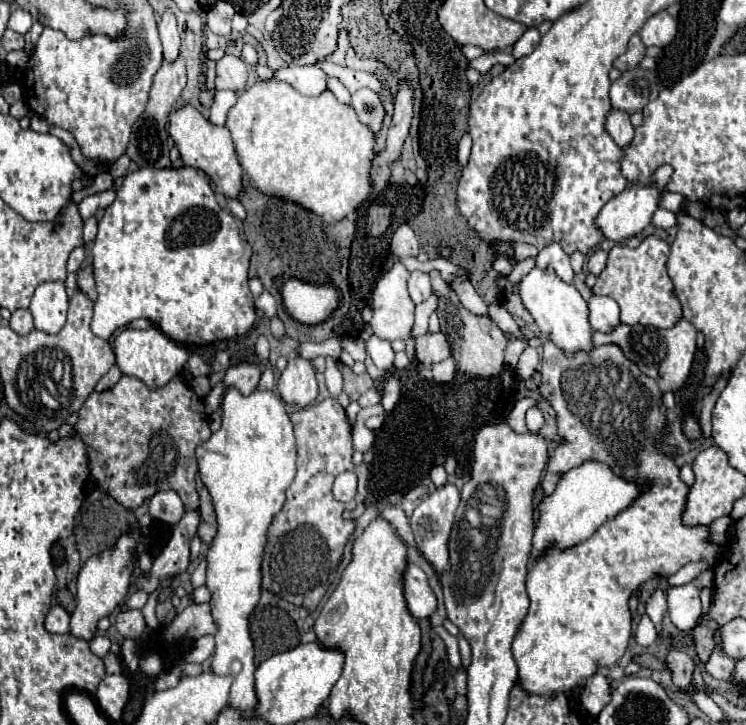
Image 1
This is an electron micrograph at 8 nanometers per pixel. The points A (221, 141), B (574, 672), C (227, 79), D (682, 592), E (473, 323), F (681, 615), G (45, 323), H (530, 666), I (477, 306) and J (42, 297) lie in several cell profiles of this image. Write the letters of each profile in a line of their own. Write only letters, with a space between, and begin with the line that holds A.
A
B H
C
D F
E
G J
I

